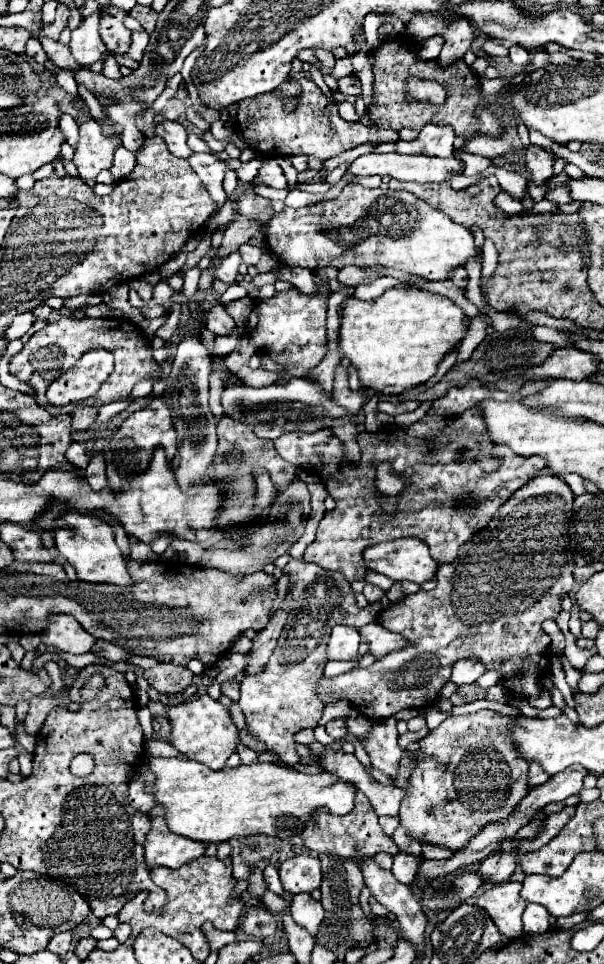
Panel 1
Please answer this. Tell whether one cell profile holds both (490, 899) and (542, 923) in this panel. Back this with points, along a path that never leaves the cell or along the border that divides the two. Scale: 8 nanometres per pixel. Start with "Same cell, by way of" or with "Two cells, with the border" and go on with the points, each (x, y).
Two cells, with the border (524, 933), (522, 915), (528, 903)

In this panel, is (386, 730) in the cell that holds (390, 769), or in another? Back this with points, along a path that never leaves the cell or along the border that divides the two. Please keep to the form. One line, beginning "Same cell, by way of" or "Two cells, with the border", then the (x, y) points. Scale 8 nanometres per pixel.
Same cell, by way of (390, 743)

